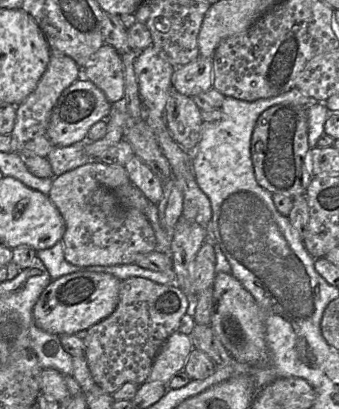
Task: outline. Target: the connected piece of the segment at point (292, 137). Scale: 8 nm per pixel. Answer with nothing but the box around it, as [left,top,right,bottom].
[250,103,314,200]

